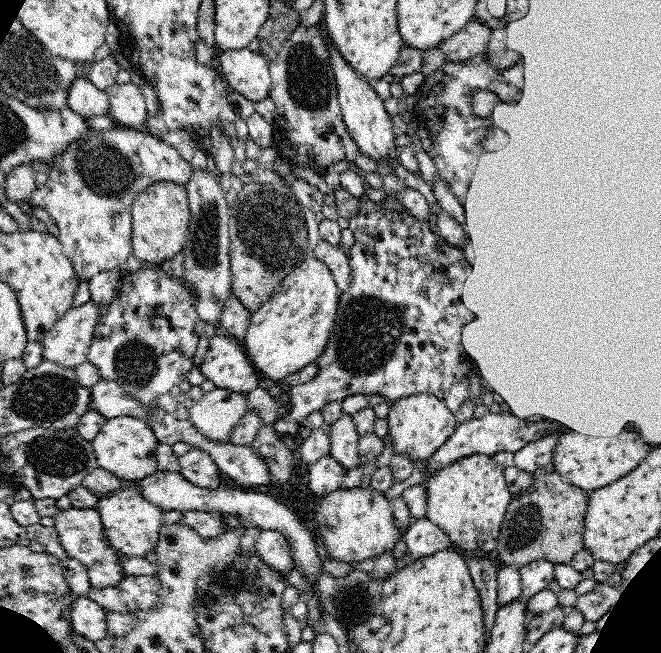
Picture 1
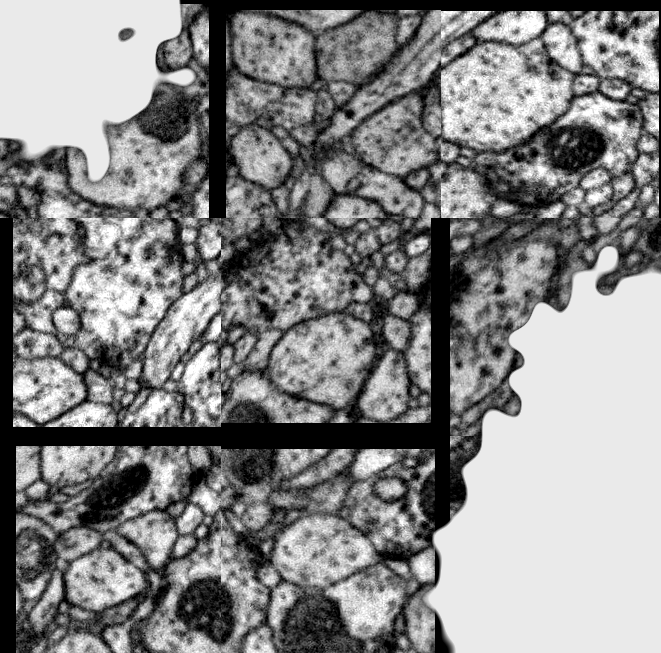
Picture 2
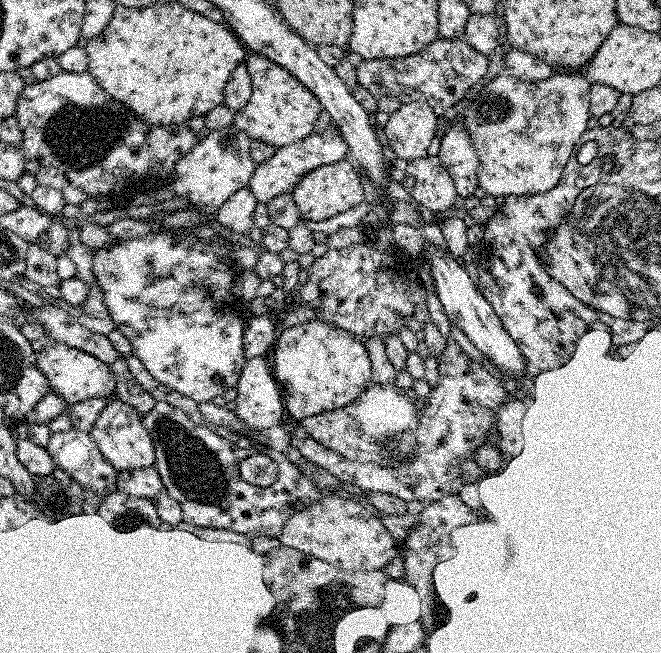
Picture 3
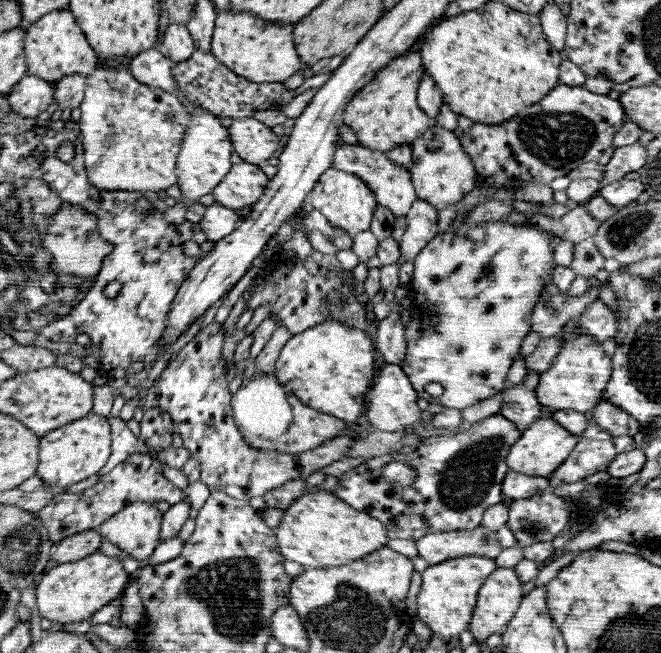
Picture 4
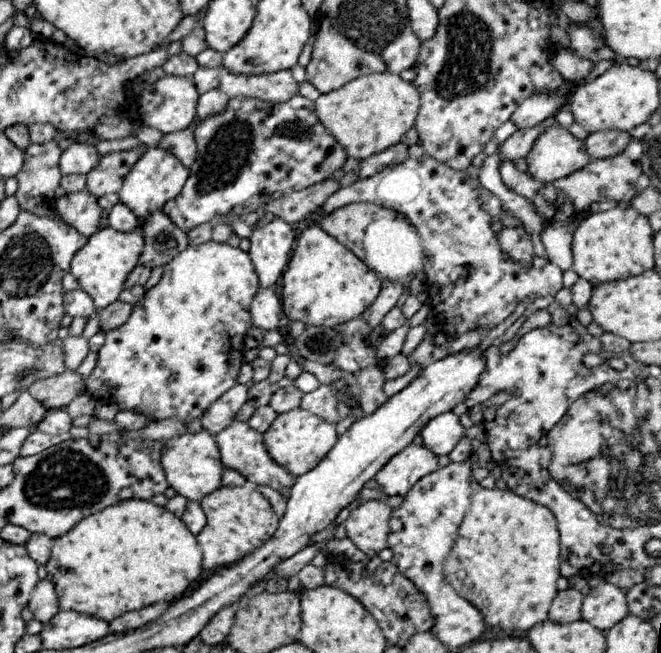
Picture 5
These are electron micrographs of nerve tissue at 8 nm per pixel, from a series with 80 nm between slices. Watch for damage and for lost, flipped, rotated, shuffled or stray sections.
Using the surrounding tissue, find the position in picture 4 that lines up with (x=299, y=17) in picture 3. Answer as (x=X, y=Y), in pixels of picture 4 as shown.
(x=363, y=22)

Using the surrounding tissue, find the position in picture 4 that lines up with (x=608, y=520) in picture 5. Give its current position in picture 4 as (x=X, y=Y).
(x=35, y=182)

